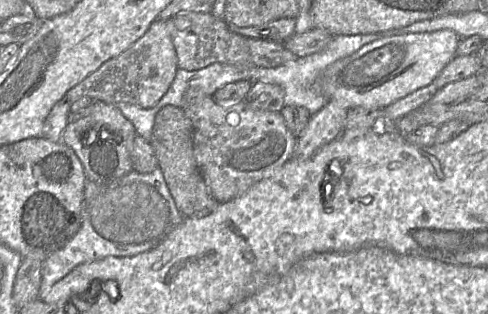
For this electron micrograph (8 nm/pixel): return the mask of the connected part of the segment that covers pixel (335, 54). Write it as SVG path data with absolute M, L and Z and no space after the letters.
M333 35L329 44L320 52L308 56L296 56L275 68L256 67L249 71L248 78L276 84L284 91L284 106L304 107L310 115L317 113L326 103L323 94L322 77L325 69L332 63L357 52L365 44L374 41L379 35Z

